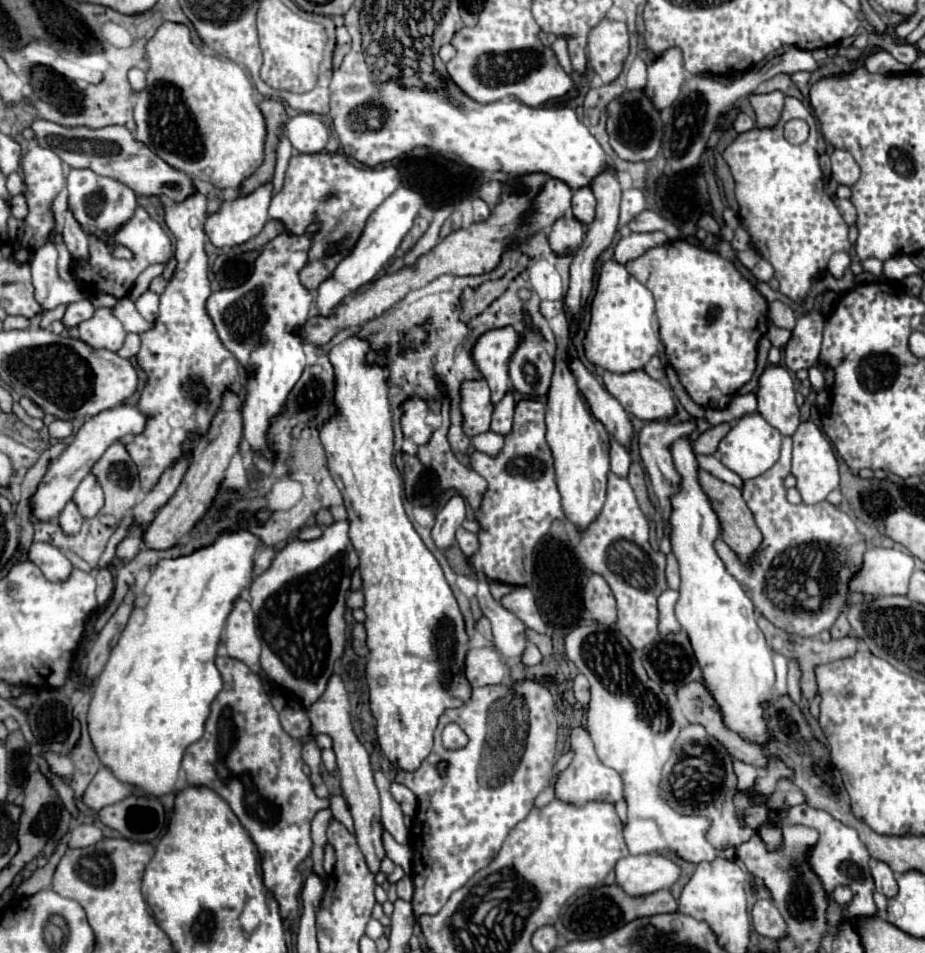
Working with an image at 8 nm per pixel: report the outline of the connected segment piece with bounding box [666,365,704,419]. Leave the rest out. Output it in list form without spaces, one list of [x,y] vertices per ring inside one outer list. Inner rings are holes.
[[[666,365],[666,375],[668,375],[668,381],[670,381],[670,385],[672,385],[672,389],[674,389],[674,393],[676,393],[678,401],[682,403],[682,407],[684,407],[684,409],[694,417],[694,419],[702,419],[702,417],[704,417],[704,407],[696,405],[696,403],[688,397],[686,389],[682,387],[682,383],[680,383],[680,379],[678,379],[676,371],[672,369],[672,365]]]

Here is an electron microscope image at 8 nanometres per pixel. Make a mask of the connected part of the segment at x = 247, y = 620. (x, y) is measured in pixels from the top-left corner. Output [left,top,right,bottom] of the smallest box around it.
[224,599,260,673]

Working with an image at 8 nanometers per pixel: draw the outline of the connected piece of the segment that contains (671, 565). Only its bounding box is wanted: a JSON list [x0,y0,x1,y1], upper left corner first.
[666,553,680,589]

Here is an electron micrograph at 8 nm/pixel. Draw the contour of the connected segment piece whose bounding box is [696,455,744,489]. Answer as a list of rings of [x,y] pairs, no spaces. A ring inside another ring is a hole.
[[[696,455],[696,459],[698,459],[698,463],[700,463],[700,467],[702,467],[704,471],[708,471],[708,473],[712,473],[714,477],[718,477],[718,479],[730,483],[730,485],[736,485],[738,489],[742,489],[744,481],[742,481],[734,471],[730,471],[728,467],[724,467],[722,461],[718,459],[718,455]]]

